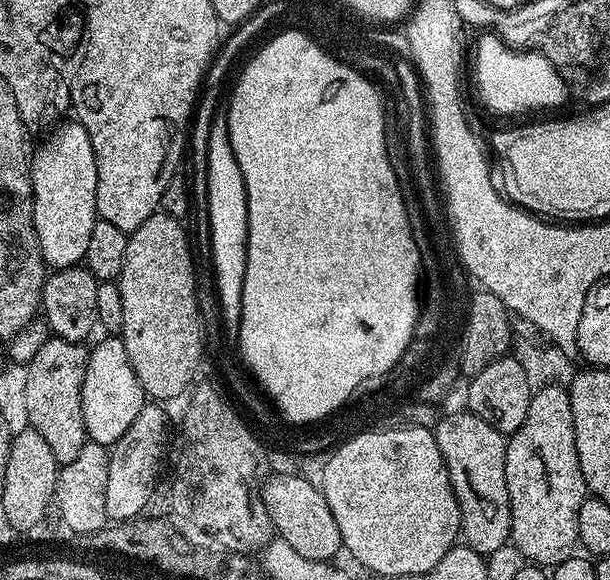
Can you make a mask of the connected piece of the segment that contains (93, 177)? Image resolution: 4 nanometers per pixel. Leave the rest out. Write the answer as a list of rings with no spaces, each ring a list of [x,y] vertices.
[[[68,119],[64,125],[59,125],[55,129],[55,134],[44,143],[39,149],[39,154],[34,154],[31,161],[31,186],[35,196],[35,234],[39,237],[39,246],[43,252],[43,260],[52,270],[67,269],[71,265],[78,265],[86,258],[89,251],[89,234],[93,231],[93,223],[97,219],[95,208],[97,207],[97,163],[93,155],[93,143],[89,143],[89,135],[85,127],[79,121]]]

